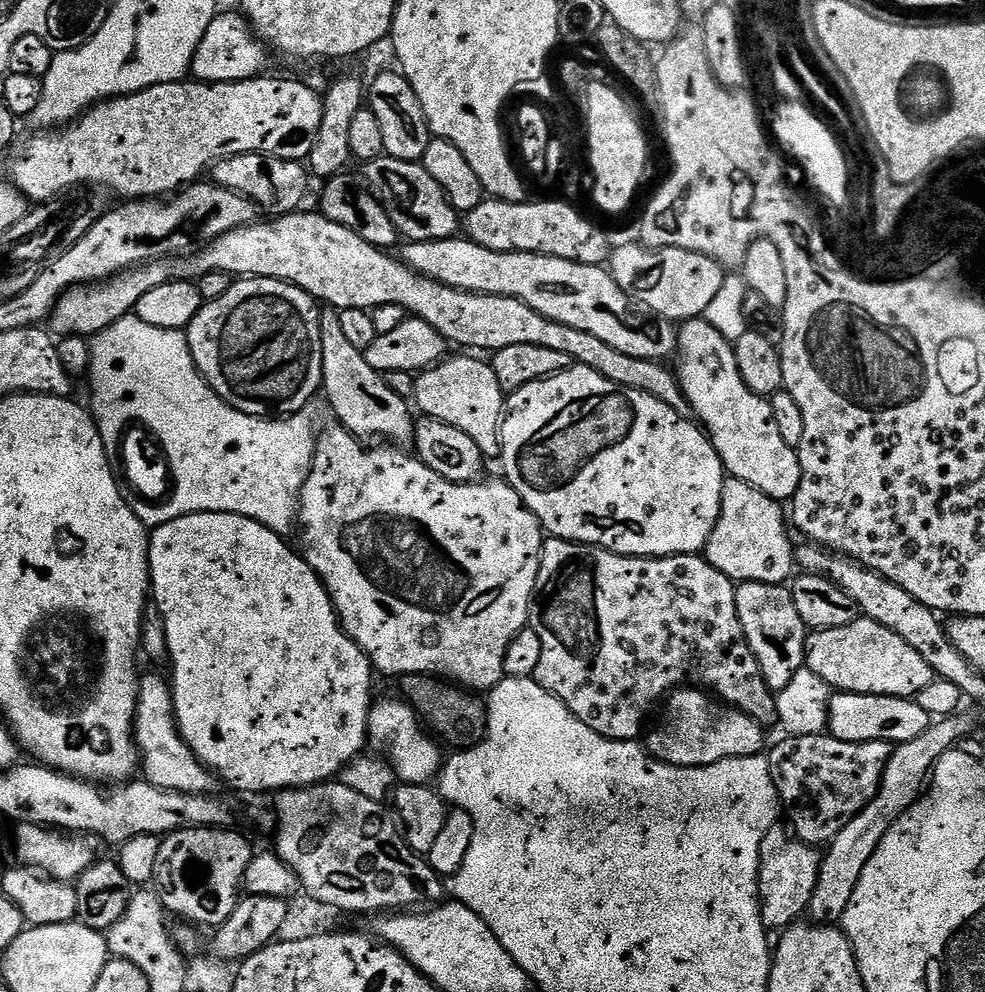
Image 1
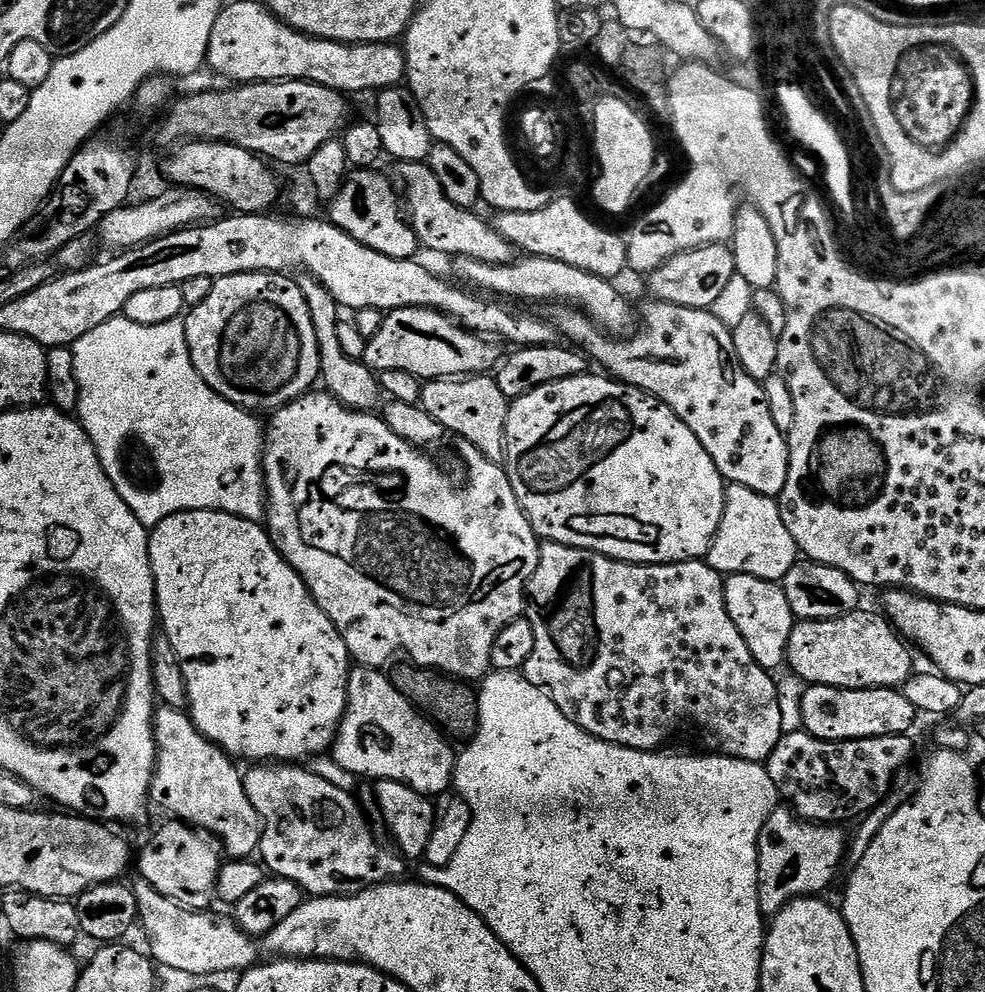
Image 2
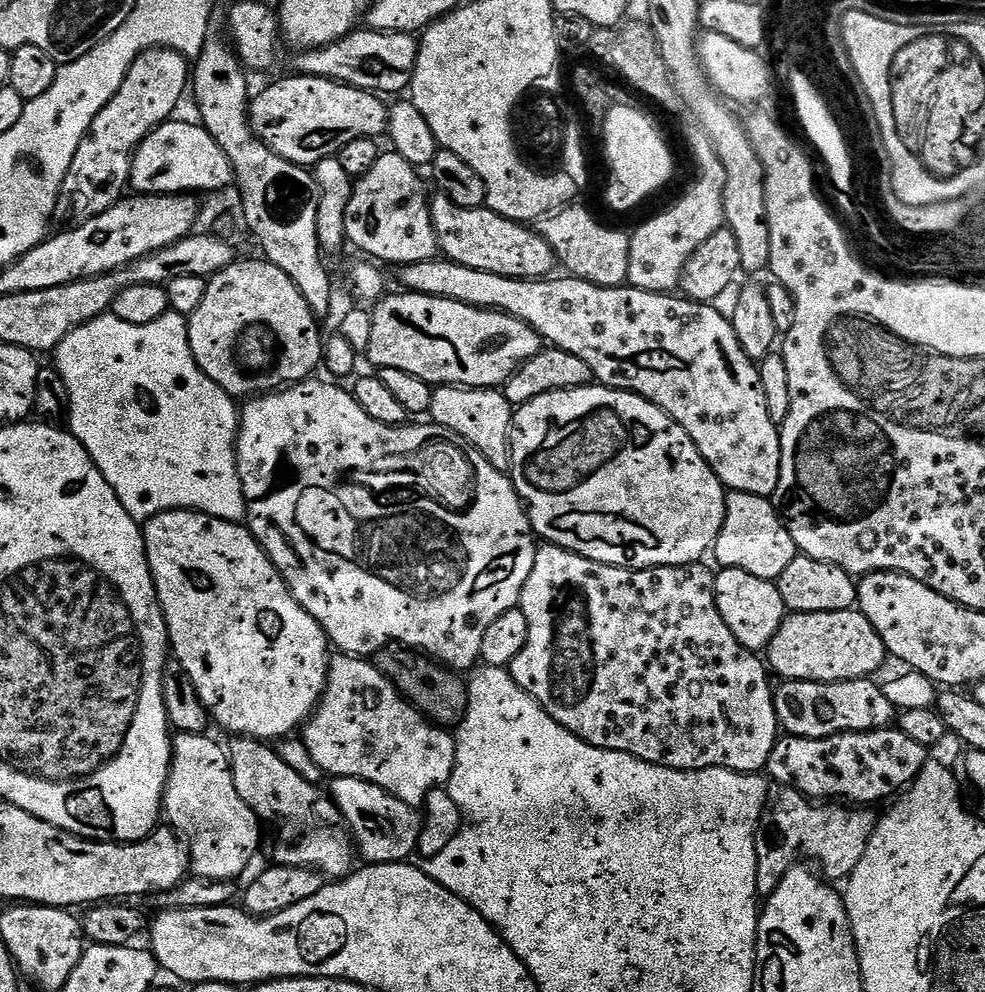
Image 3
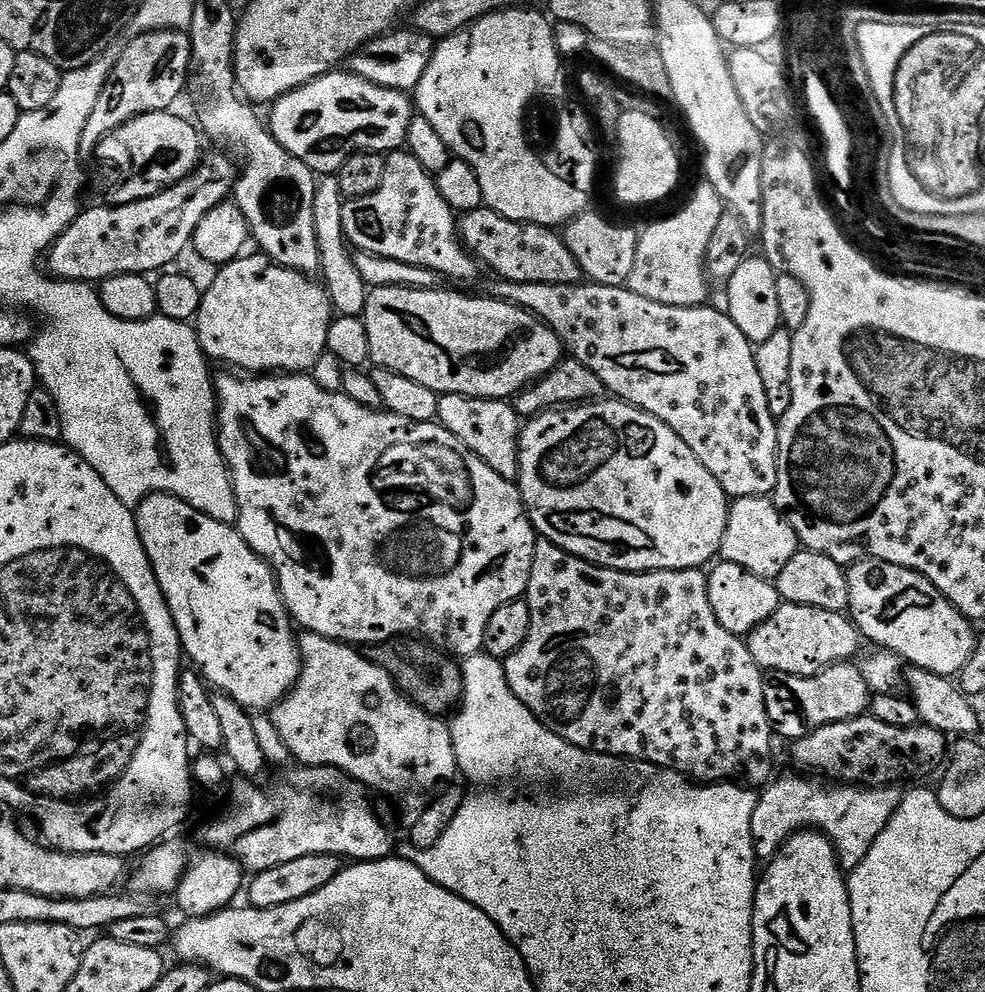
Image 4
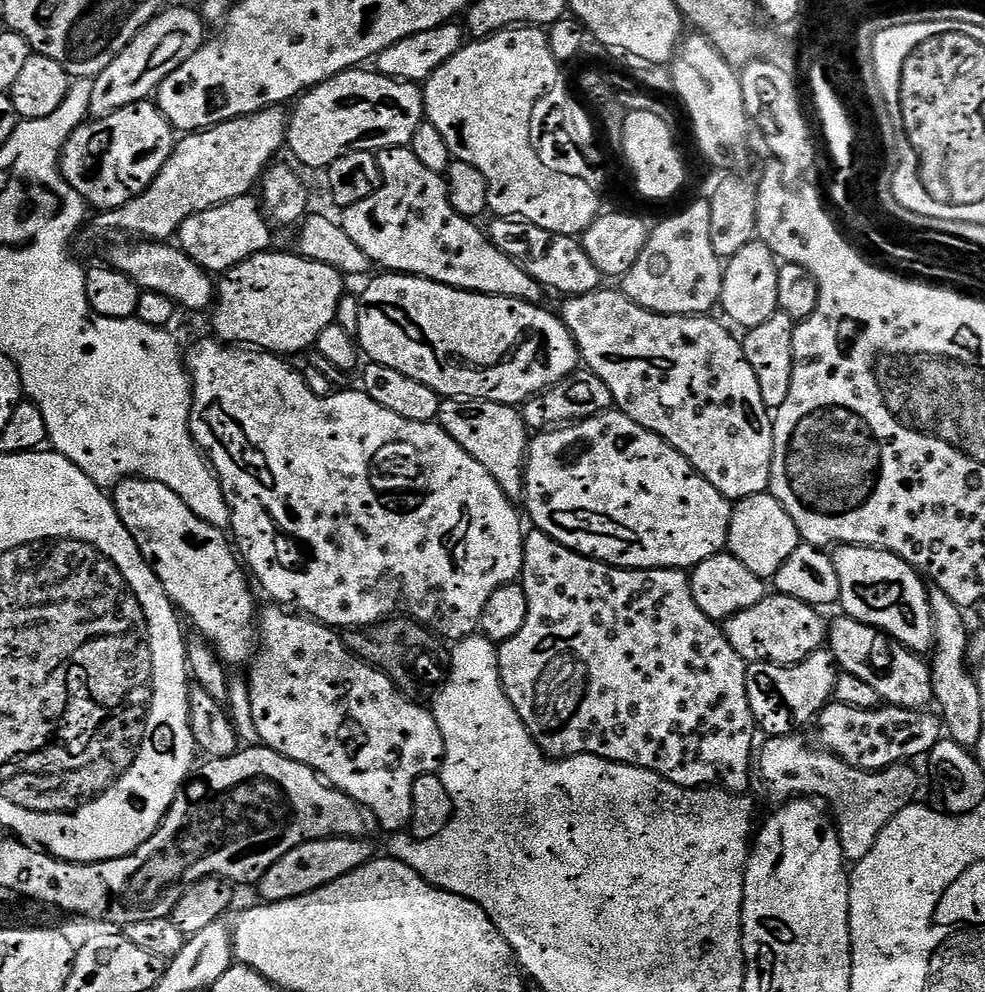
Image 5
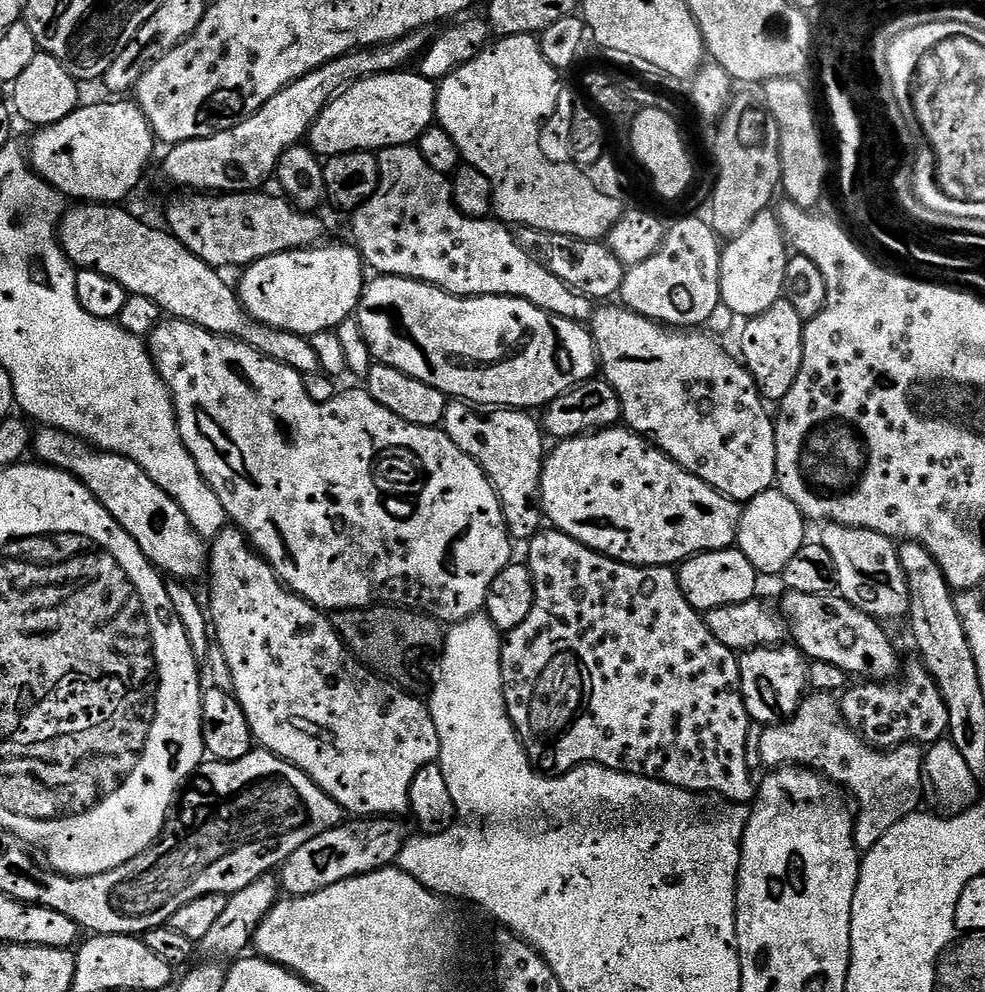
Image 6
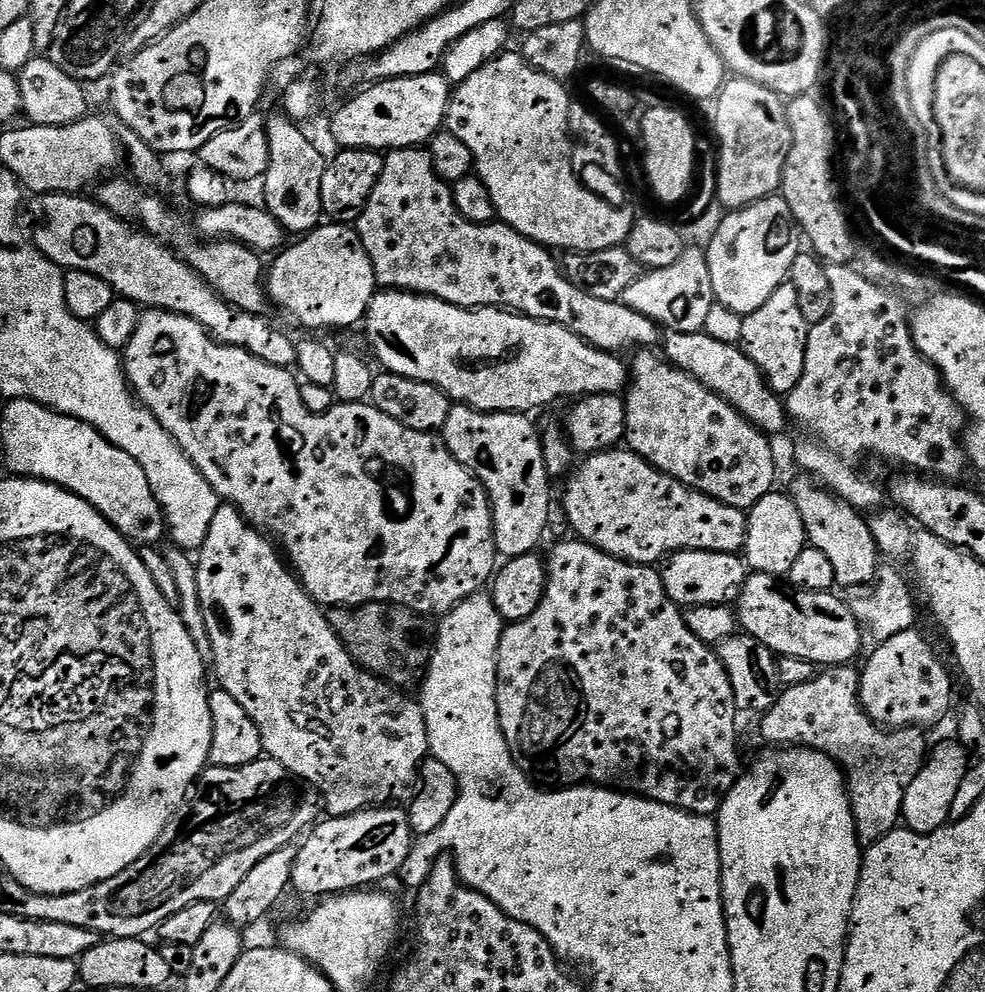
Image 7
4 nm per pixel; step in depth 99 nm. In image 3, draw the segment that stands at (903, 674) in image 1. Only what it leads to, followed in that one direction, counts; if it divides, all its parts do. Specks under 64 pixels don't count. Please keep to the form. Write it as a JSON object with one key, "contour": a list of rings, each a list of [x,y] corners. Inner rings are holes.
{"contour":[[[847,608],[833,612],[793,612],[785,615],[778,634],[766,649],[766,664],[773,673],[780,675],[781,681],[809,680],[819,684],[842,682],[843,680],[862,680],[875,677],[876,671],[889,659],[888,647],[882,642],[878,630],[870,626],[868,619],[859,610]]]}

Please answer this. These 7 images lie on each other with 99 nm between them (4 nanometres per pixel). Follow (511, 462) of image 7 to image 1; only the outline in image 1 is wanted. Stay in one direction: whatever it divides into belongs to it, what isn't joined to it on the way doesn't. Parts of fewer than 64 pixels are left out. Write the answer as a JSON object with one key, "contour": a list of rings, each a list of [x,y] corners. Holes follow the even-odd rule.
{"contour":[[[456,354],[451,358],[445,358],[439,364],[424,369],[415,377],[416,380],[416,404],[415,407],[421,408],[425,417],[433,420],[441,420],[474,438],[474,442],[480,447],[481,453],[485,457],[491,458],[492,455],[501,451],[500,447],[500,421],[506,411],[506,393],[498,386],[498,378],[494,374],[491,363],[484,364],[472,354]]]}

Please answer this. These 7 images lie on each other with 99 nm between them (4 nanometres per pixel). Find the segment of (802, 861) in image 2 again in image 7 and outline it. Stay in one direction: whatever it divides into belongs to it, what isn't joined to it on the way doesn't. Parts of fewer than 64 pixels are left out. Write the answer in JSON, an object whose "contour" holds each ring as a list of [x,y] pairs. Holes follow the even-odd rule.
{"contour":[[[835,666],[825,667],[823,670],[817,671],[816,676],[810,678],[809,681],[802,682],[800,685],[787,686],[777,695],[776,702],[770,711],[763,713],[759,717],[760,720],[760,736],[765,740],[768,746],[799,746],[802,748],[813,748],[819,752],[825,752],[827,756],[835,760],[841,765],[850,781],[852,794],[852,809],[856,814],[856,833],[860,835],[861,845],[867,846],[878,842],[882,838],[886,838],[886,834],[890,834],[901,823],[904,814],[904,803],[907,800],[907,791],[910,790],[912,783],[921,770],[924,769],[926,757],[930,752],[930,743],[923,731],[919,728],[893,728],[891,730],[876,723],[872,717],[868,716],[863,705],[860,704],[860,673],[852,666]]]}

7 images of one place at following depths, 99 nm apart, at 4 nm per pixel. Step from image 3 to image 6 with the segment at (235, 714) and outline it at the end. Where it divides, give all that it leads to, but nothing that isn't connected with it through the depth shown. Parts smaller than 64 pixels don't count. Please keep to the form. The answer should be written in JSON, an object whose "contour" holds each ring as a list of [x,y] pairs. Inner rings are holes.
{"contour":[[[45,427],[39,431],[34,436],[35,459],[49,468],[61,468],[63,472],[77,476],[86,490],[90,490],[90,494],[94,494],[94,498],[98,498],[98,502],[110,510],[122,530],[126,530],[126,534],[138,542],[142,554],[146,554],[148,561],[160,569],[165,577],[180,582],[196,582],[199,576],[205,575],[209,545],[203,536],[193,530],[182,506],[178,506],[178,502],[170,498],[170,494],[166,494],[166,490],[162,490],[162,486],[158,486],[158,482],[154,482],[150,474],[142,470],[142,466],[125,456],[93,448],[87,440],[80,440],[69,432]]]}

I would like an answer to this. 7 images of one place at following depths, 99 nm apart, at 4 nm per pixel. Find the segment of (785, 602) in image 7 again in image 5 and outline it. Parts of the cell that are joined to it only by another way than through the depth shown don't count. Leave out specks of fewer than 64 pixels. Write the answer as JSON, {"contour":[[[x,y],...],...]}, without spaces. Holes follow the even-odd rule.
{"contour":[[[852,617],[838,618],[835,623],[831,623],[826,638],[829,652],[845,673],[866,682],[880,696],[881,701],[891,707],[917,711],[933,703],[932,671],[921,655],[909,651],[902,644],[893,643],[891,637],[868,624],[860,623]]]}

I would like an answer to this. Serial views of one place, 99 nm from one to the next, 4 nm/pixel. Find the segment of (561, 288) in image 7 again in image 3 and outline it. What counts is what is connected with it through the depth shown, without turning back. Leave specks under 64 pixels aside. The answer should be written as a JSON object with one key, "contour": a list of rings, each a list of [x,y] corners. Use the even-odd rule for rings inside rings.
{"contour":[[[384,150],[367,174],[355,181],[350,206],[346,206],[346,240],[349,245],[361,248],[368,255],[365,257],[376,262],[385,260],[388,264],[396,264],[395,266],[437,259],[440,243],[432,221],[432,204],[424,189],[424,180],[416,172],[419,172],[417,165],[406,162],[406,158],[402,158],[394,150]]]}

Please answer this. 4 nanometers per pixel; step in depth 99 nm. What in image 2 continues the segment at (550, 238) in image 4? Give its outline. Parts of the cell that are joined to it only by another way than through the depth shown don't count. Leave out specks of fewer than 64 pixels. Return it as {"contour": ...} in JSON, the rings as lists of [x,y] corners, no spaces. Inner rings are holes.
{"contour":[[[397,163],[395,179],[402,183],[408,184],[408,196],[412,199],[412,216],[410,212],[410,220],[416,230],[416,237],[420,239],[421,245],[425,249],[429,248],[432,252],[441,252],[442,255],[448,256],[452,252],[452,248],[457,248],[459,254],[466,260],[477,260],[483,264],[511,264],[517,259],[518,250],[510,242],[506,242],[506,238],[502,238],[502,234],[498,234],[495,227],[484,225],[484,220],[472,210],[457,210],[452,207],[450,201],[444,196],[442,186],[438,186],[436,179],[432,177],[431,170],[428,169],[427,163],[405,164]]]}

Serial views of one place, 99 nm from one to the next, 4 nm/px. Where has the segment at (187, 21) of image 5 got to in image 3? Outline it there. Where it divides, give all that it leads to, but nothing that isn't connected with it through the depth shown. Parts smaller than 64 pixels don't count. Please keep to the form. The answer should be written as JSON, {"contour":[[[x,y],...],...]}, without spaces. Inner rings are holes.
{"contour":[[[151,48],[140,54],[130,66],[122,86],[118,86],[118,94],[106,102],[99,114],[94,118],[90,130],[82,138],[78,146],[78,154],[74,154],[74,162],[70,162],[70,170],[66,174],[66,182],[62,182],[62,190],[56,203],[55,223],[60,226],[75,226],[90,222],[90,218],[98,218],[106,210],[110,210],[125,195],[132,178],[132,153],[139,148],[145,138],[173,115],[172,112],[180,104],[184,92],[190,88],[190,60],[181,52],[172,48]]]}

